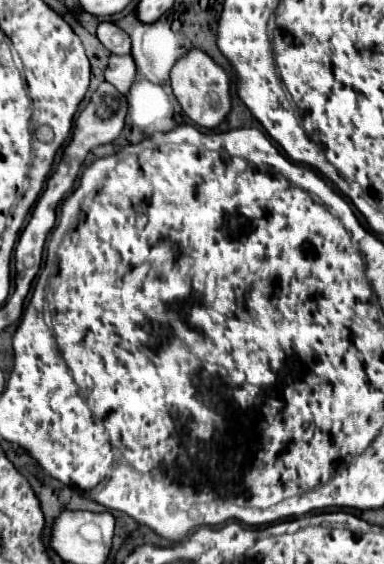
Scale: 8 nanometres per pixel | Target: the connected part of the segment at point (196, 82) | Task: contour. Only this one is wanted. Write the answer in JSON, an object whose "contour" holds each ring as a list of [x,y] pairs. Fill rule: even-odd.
{"contour":[[[199,47],[191,49],[187,55],[183,55],[179,59],[179,63],[175,63],[175,67],[171,69],[171,87],[173,87],[173,93],[179,101],[179,105],[185,111],[185,115],[203,129],[219,127],[231,113],[233,79],[219,63],[215,63]]]}

